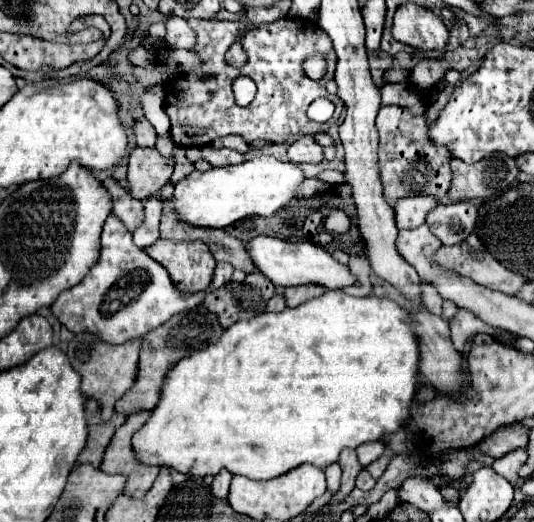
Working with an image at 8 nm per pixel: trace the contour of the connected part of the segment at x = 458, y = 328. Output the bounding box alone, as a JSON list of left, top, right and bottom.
[449,309,501,349]

